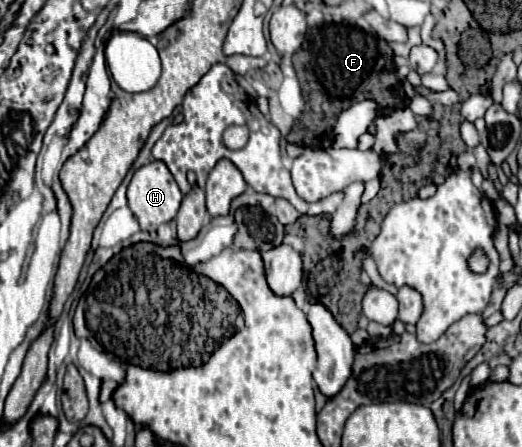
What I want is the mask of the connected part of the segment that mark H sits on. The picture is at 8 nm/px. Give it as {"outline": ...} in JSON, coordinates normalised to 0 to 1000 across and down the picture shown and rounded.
{"outline":[[[287,360],[287,365],[272,369],[268,378],[261,378],[261,387],[245,414],[245,463],[261,481],[272,517],[295,521],[303,512],[303,503],[330,494],[341,477],[345,450],[349,450],[349,432],[341,423],[330,387],[322,387],[322,374],[314,369],[314,360]]]}

